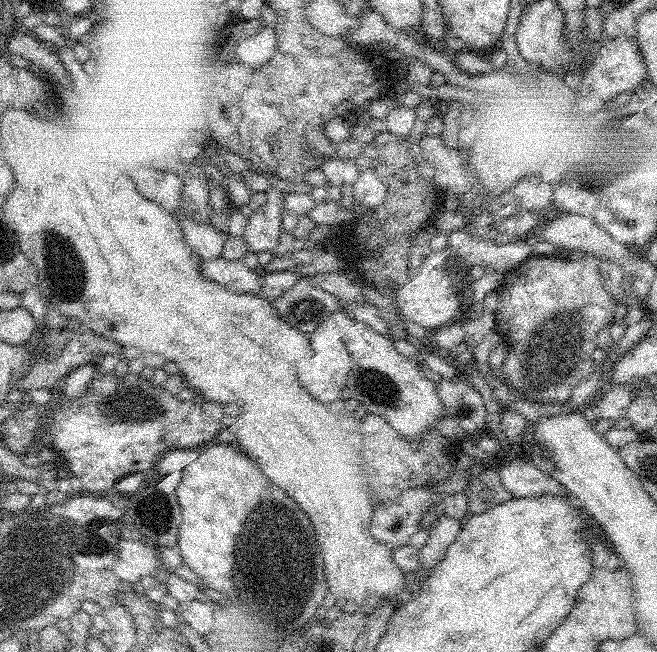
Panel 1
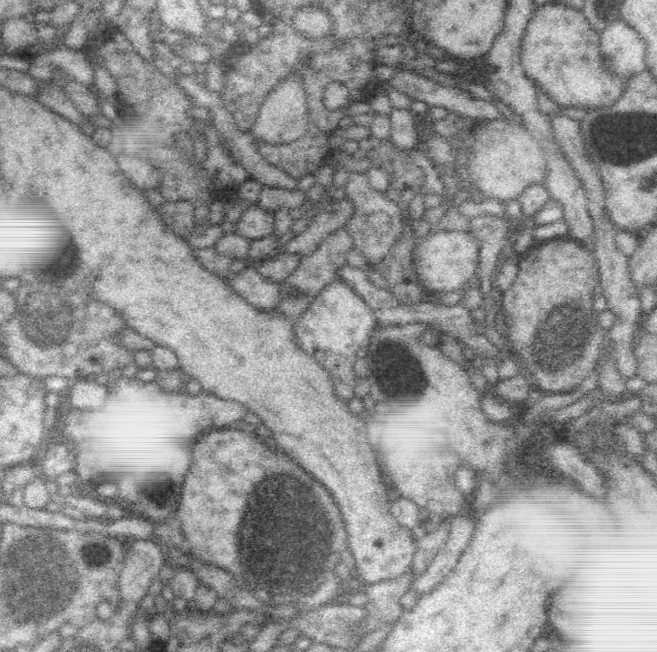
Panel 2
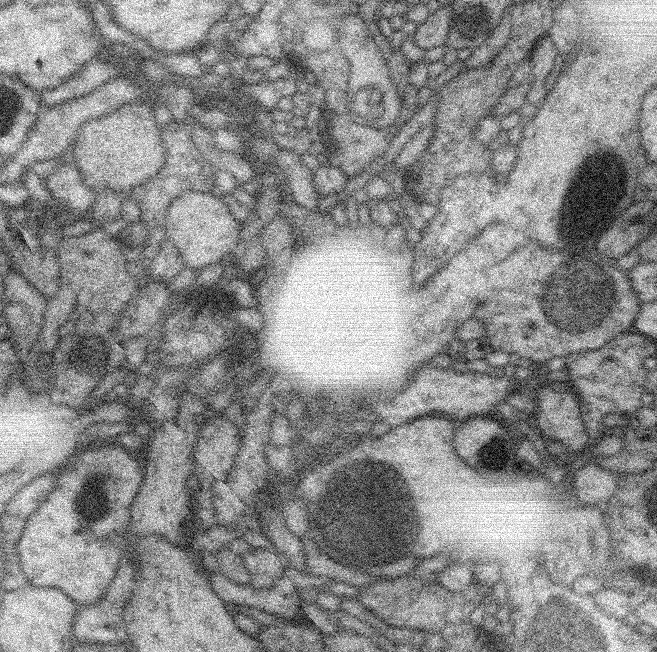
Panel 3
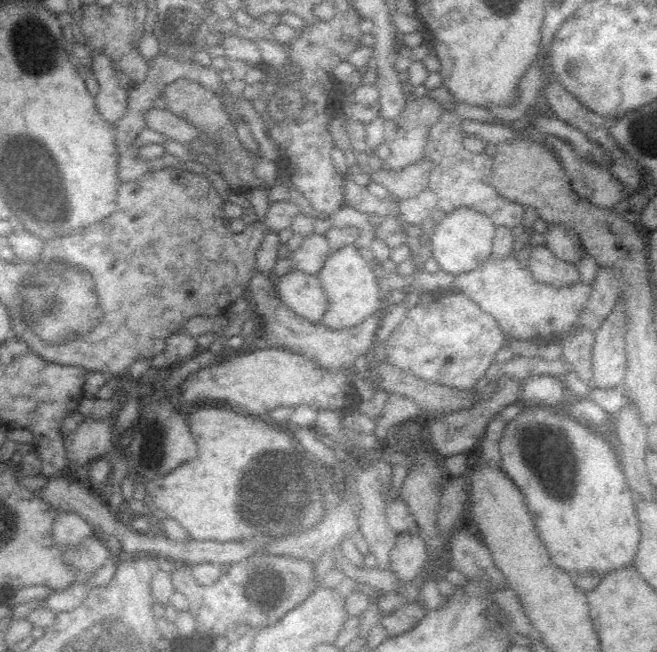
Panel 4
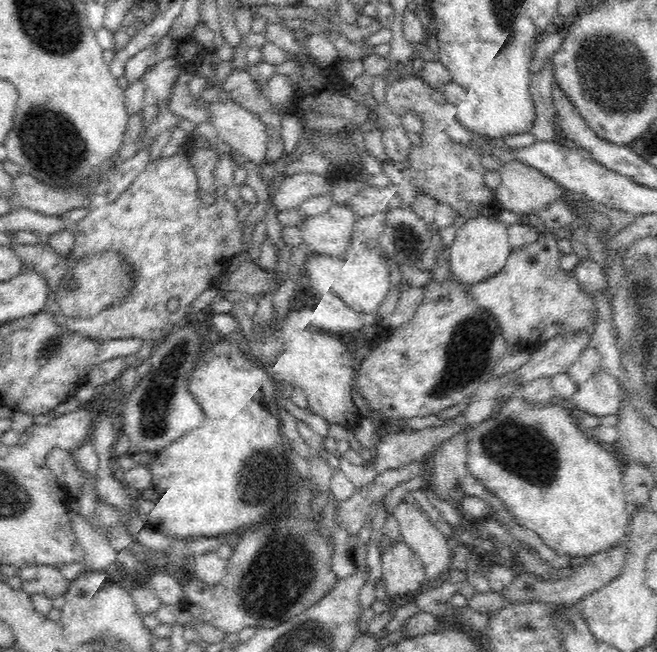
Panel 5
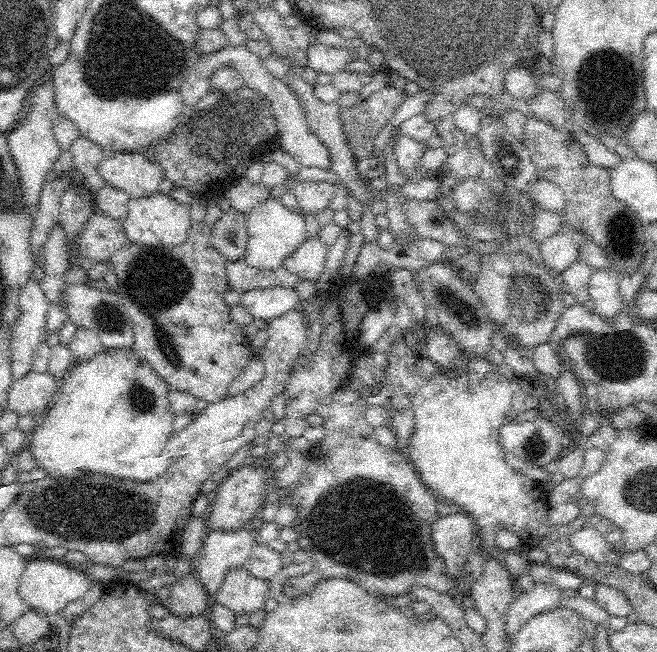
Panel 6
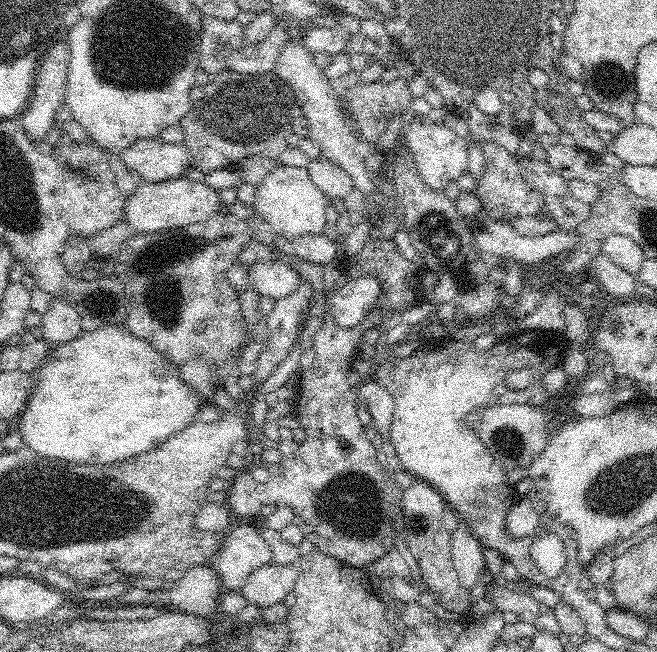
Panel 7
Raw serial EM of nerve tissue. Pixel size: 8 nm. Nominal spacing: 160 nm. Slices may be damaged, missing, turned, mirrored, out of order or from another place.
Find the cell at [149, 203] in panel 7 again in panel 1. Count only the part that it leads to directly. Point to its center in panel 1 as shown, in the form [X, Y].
[423, 297]

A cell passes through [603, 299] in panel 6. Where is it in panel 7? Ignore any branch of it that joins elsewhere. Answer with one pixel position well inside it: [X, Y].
[623, 250]

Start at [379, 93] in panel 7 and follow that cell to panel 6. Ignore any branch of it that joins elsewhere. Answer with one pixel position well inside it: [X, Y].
[362, 124]

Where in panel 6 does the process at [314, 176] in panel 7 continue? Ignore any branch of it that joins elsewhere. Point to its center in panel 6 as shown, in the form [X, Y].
[312, 197]

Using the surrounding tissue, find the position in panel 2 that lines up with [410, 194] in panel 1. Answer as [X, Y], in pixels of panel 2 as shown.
[400, 184]

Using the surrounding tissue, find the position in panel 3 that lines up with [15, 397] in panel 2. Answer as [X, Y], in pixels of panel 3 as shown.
[617, 373]

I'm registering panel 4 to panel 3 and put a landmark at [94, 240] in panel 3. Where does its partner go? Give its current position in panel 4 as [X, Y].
[555, 250]

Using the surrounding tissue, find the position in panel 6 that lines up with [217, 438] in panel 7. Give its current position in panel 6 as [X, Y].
[195, 441]

